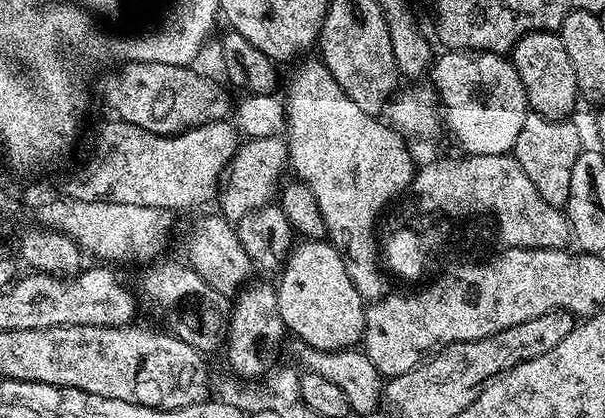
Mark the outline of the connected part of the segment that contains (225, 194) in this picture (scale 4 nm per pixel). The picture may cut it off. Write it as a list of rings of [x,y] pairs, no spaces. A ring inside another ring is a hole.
[[[281,135],[248,138],[240,142],[220,184],[219,205],[222,216],[234,223],[250,210],[270,204],[278,192],[283,169],[286,170],[287,157],[287,143]]]

